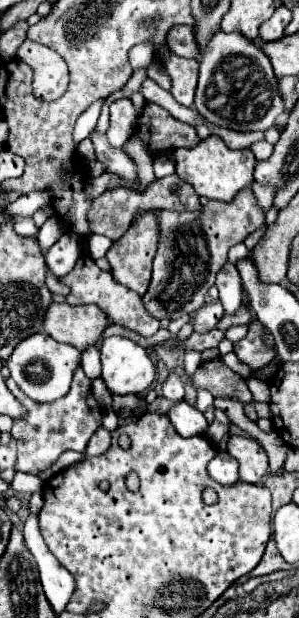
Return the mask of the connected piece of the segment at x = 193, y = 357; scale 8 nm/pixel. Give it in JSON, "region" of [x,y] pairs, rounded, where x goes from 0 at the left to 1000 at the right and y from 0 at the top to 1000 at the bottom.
{"region":[[[662,568],[622,571],[615,574],[615,600],[622,600],[622,607],[649,607],[649,600],[669,594],[669,587],[676,587],[676,578],[669,578]]]}

